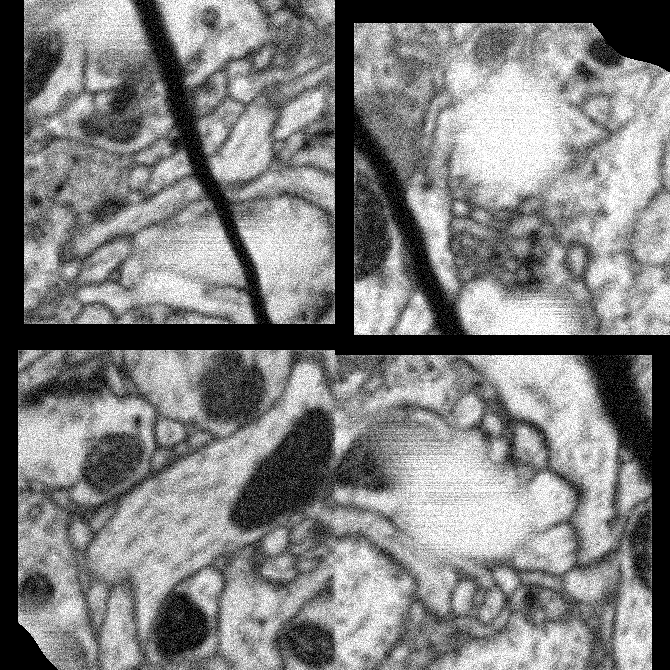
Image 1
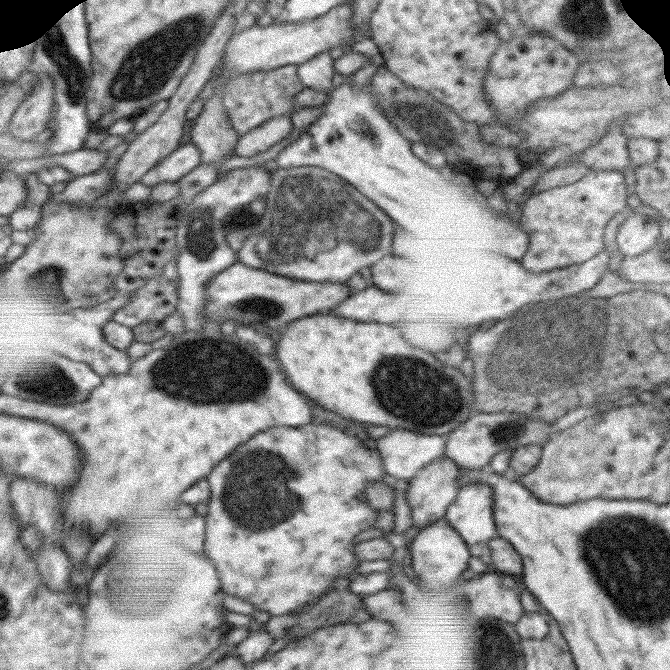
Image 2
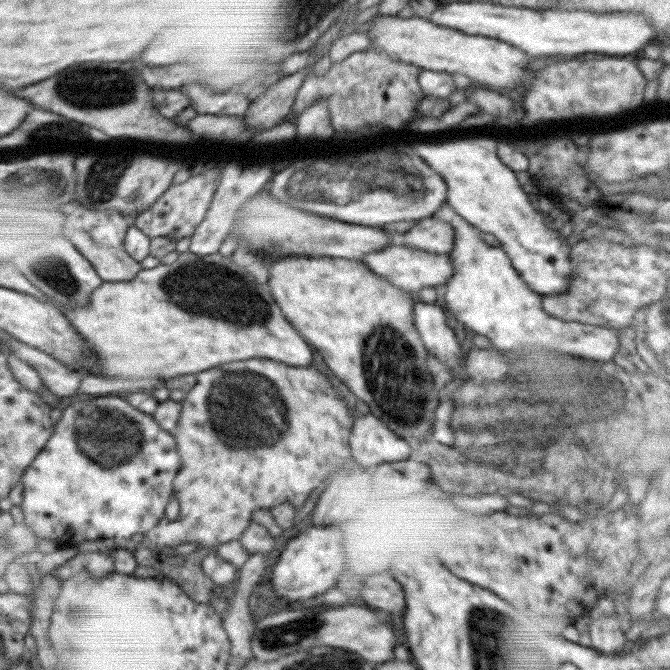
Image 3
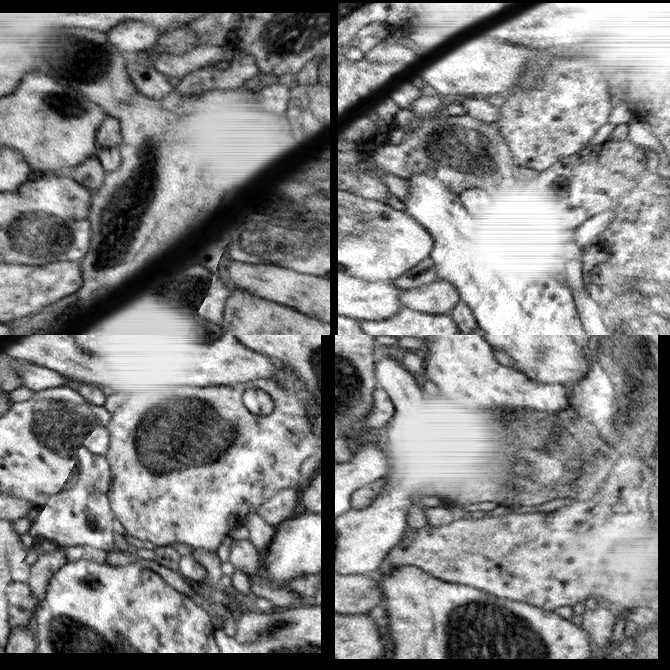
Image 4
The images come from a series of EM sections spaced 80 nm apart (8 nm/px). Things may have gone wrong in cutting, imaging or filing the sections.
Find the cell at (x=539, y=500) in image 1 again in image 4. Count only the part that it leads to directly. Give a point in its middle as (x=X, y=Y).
(x=363, y=534)

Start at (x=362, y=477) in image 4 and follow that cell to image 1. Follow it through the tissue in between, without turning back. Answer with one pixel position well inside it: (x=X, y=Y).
(x=553, y=550)

